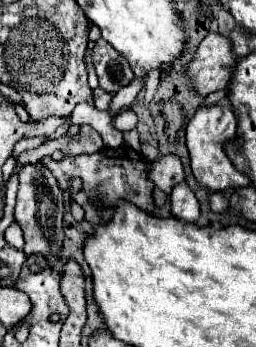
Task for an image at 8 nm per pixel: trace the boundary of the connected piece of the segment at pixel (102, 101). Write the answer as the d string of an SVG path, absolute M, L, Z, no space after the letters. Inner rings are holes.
M101 87L93 89L93 97L95 97L95 107L101 109L101 111L109 109L111 99L113 99L113 95L111 95L111 93L105 93L105 89L101 89Z

